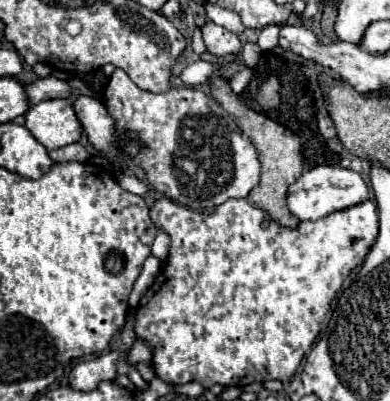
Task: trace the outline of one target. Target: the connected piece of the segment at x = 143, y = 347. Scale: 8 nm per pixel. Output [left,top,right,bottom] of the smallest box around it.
[128,340,152,367]

